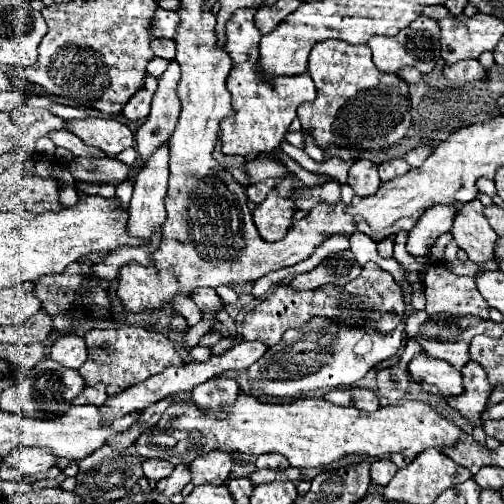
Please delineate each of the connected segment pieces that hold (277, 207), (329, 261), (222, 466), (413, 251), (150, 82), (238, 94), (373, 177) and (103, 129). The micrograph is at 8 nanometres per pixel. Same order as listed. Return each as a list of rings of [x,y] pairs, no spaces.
[[[271,190],[267,198],[255,208],[253,222],[267,242],[275,242],[283,238],[287,230],[293,226],[293,214],[295,214],[293,200],[281,196],[277,190]]]
[[[343,250],[337,256],[325,258],[311,272],[295,276],[293,282],[291,282],[291,286],[295,290],[315,290],[315,288],[325,286],[325,284],[343,286],[343,284],[355,280],[359,276],[359,272],[361,272],[361,266],[355,260],[353,252],[351,250]]]
[[[207,452],[191,462],[191,482],[195,486],[201,484],[225,484],[231,476],[231,466],[233,466],[233,454],[229,452]]]
[[[439,204],[427,210],[427,214],[423,214],[423,218],[419,218],[419,222],[415,224],[415,228],[409,232],[409,254],[411,256],[427,256],[429,248],[433,246],[433,242],[451,230],[451,222],[455,216],[455,206],[457,204]]]
[[[147,74],[143,86],[133,94],[133,98],[123,108],[123,116],[129,122],[137,122],[137,120],[145,118],[149,114],[149,106],[151,106],[151,98],[153,98],[155,90],[157,90],[157,78]]]
[[[255,8],[235,10],[227,22],[225,46],[229,50],[229,56],[233,58],[233,67],[227,76],[227,90],[231,94],[235,114],[231,118],[223,118],[221,122],[223,154],[257,156],[277,148],[295,118],[297,106],[307,100],[315,100],[315,84],[307,72],[299,76],[275,78],[275,82],[263,82],[263,78],[259,78],[259,40],[263,34],[255,26],[255,12]]]
[[[357,158],[353,162],[353,166],[349,168],[347,184],[353,188],[353,192],[357,196],[371,196],[371,194],[375,194],[379,184],[381,184],[379,174],[377,174],[377,166],[371,160]]]
[[[73,118],[65,120],[65,128],[81,138],[87,146],[95,146],[103,150],[107,156],[119,154],[121,150],[133,146],[133,132],[129,126],[117,120],[103,120],[103,118]]]

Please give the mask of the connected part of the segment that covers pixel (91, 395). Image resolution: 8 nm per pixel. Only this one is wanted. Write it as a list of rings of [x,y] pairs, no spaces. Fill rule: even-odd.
[[[95,384],[95,386],[87,386],[85,392],[75,398],[73,404],[85,404],[85,402],[91,402],[95,406],[101,406],[103,402],[107,400],[107,392],[105,392],[105,386],[103,384]]]

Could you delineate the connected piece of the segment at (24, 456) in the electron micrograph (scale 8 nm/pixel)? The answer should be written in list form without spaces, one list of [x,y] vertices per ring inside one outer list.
[[[17,448],[7,458],[3,458],[5,464],[11,464],[19,468],[23,474],[45,474],[49,468],[57,466],[59,458],[51,454],[51,450],[39,450],[39,448]]]

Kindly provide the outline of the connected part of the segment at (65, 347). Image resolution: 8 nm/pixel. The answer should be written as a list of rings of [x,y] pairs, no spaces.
[[[63,334],[53,342],[49,358],[55,362],[61,362],[61,366],[81,368],[83,362],[87,360],[85,340],[75,334]]]

